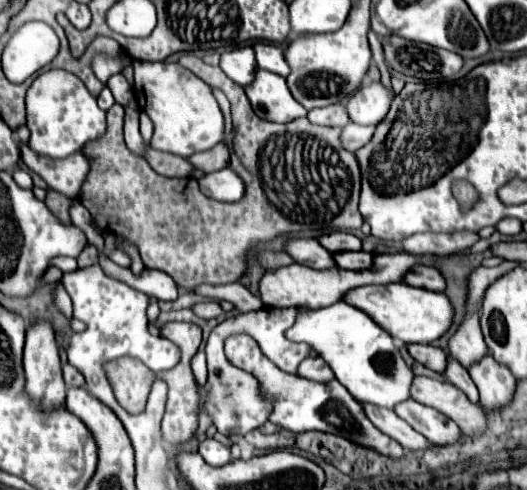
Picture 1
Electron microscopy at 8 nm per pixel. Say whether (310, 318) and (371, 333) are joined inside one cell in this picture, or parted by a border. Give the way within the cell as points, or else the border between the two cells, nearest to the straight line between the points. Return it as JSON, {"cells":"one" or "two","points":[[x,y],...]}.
{"cells":"one","points":[[341,326]]}

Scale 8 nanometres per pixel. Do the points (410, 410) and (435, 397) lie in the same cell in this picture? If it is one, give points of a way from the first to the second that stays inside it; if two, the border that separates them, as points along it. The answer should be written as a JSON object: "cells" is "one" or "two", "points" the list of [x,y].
{"cells":"two","points":[[411,398],[428,407],[433,407],[446,415],[446,417],[453,419],[456,425],[460,427],[461,432]]}

